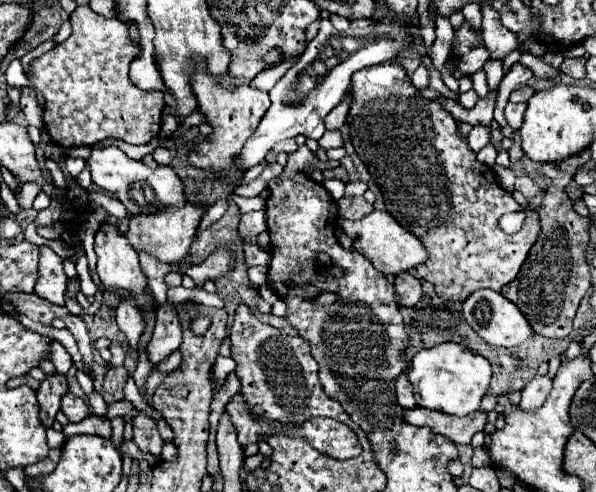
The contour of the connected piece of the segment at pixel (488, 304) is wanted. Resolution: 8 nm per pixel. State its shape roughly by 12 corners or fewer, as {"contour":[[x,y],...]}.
{"contour":[[490,289],[474,291],[462,309],[494,347],[522,345],[532,327]]}

